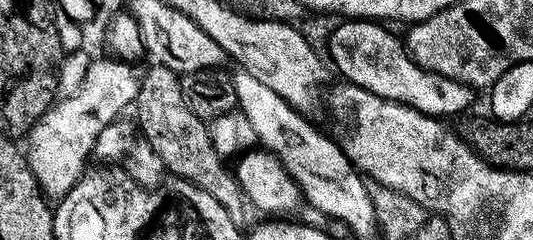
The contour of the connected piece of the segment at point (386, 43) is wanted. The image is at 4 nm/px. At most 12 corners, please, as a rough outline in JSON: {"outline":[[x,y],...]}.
{"outline":[[345,19],[328,56],[349,84],[449,118],[473,89],[413,60],[375,19]]}

